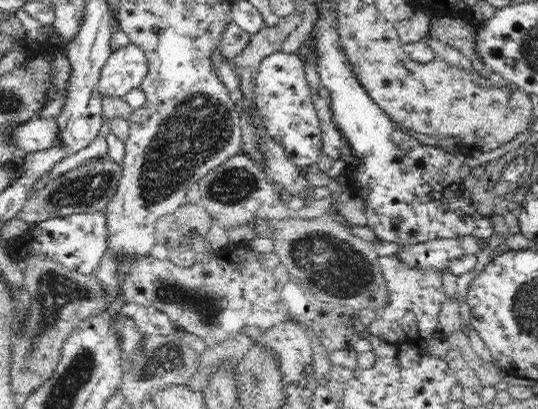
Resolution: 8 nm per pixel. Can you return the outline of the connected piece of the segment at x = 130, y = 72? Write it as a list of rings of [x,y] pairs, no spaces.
[[[133,43],[112,51],[101,71],[102,94],[124,96],[139,86],[148,71],[144,50]]]

